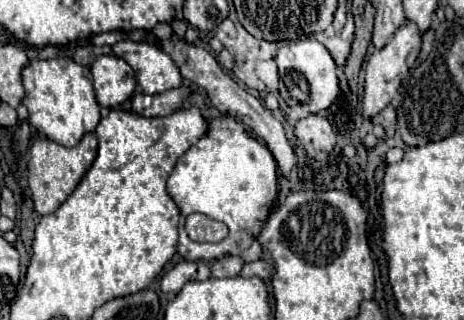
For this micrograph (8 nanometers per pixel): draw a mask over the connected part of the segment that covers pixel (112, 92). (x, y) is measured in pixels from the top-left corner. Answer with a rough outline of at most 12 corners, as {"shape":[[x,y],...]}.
{"shape":[[116,55],[92,63],[98,105],[126,103],[136,89],[132,67]]}

